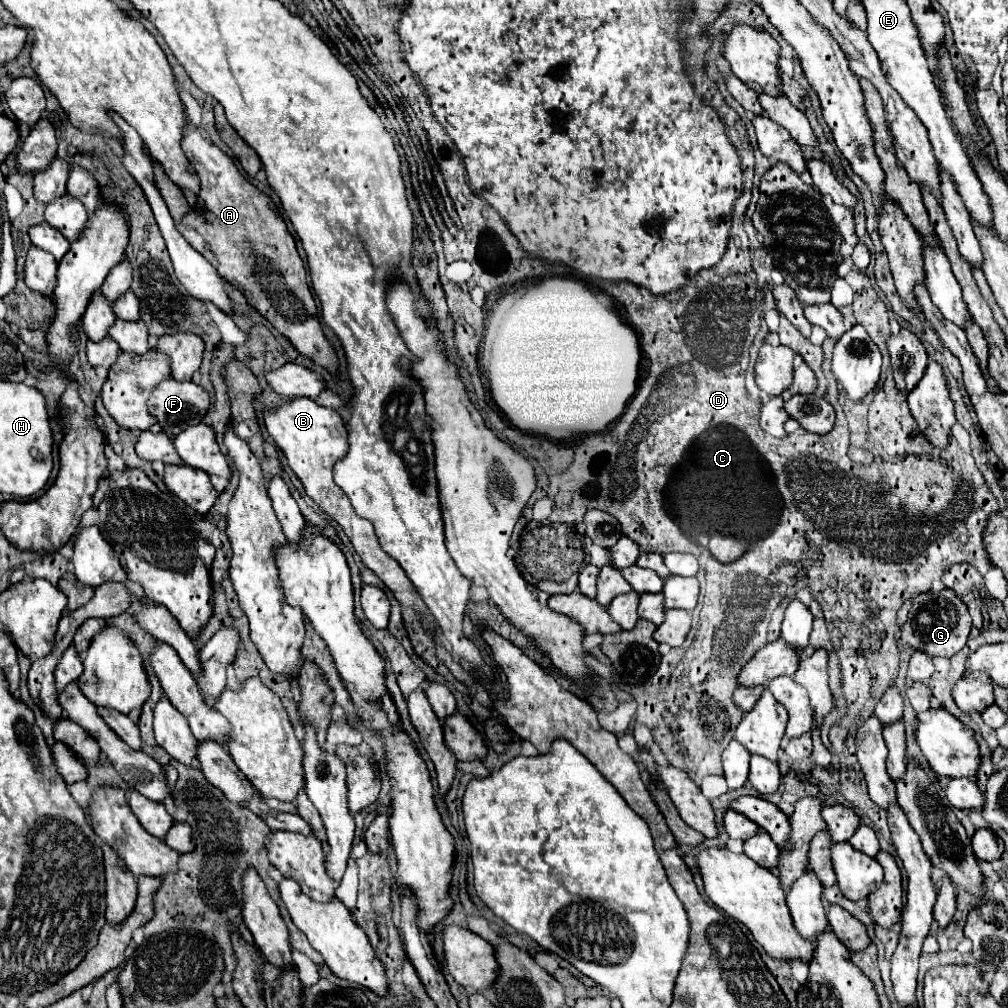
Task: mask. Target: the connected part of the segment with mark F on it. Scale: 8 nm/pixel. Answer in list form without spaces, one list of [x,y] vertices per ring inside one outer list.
[[[161,381],[147,401],[147,411],[159,421],[161,429],[175,437],[183,429],[197,425],[209,409],[209,395],[193,381]]]

